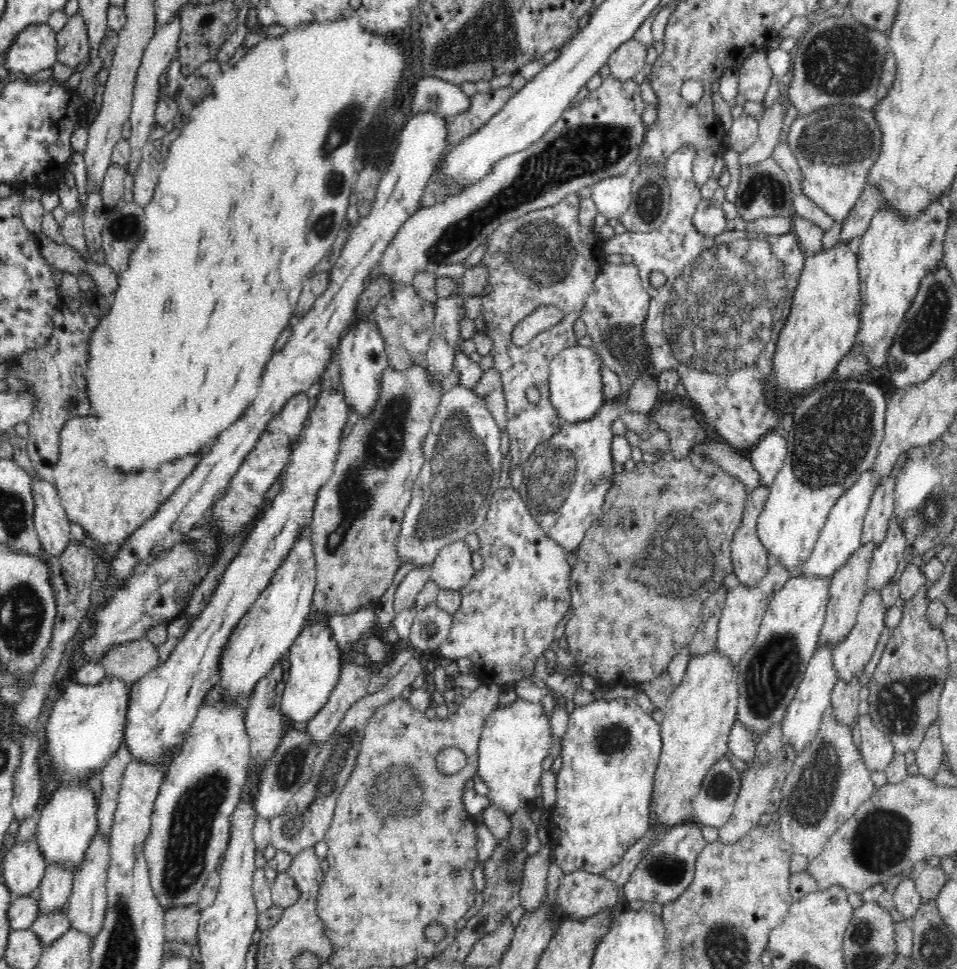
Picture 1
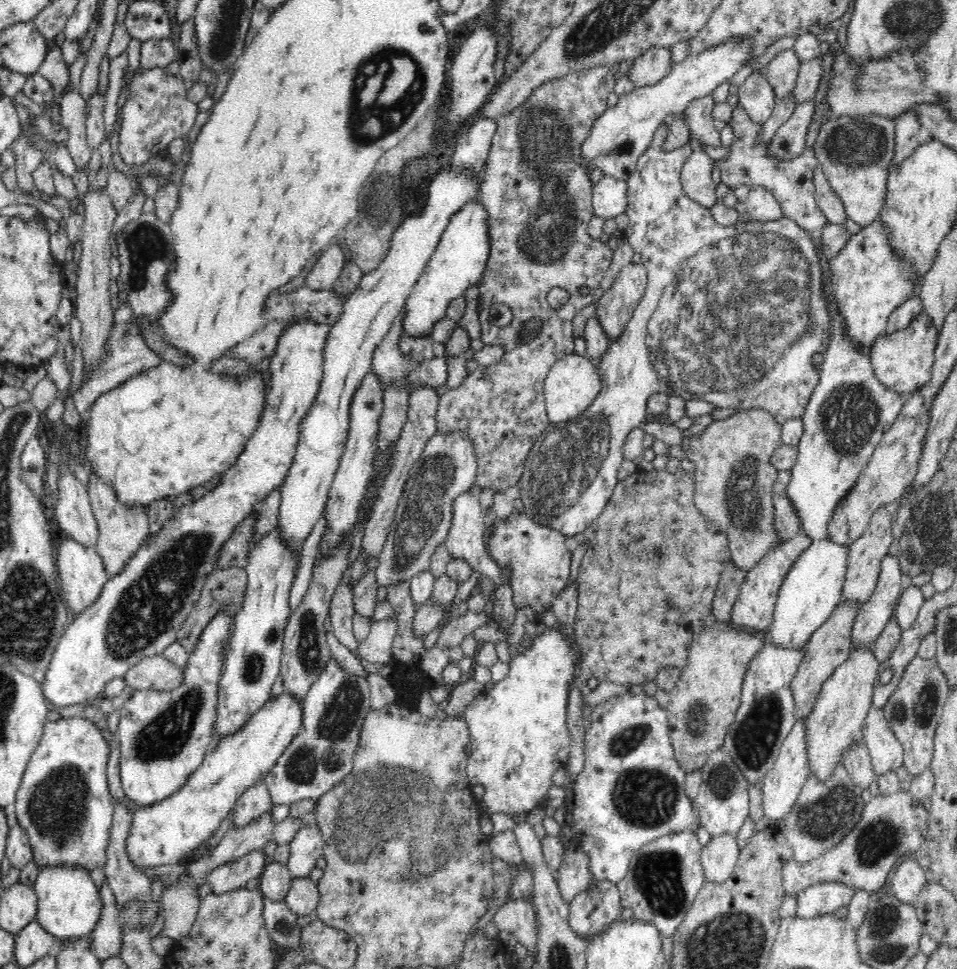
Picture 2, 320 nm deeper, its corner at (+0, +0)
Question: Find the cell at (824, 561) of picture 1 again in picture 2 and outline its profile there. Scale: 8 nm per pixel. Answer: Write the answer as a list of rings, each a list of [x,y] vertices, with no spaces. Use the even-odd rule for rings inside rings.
[[[829,538],[814,539],[792,565],[780,587],[772,624],[765,630],[766,638],[775,646],[805,650],[812,634],[830,618],[842,601],[843,582],[848,572],[849,547],[832,542]]]

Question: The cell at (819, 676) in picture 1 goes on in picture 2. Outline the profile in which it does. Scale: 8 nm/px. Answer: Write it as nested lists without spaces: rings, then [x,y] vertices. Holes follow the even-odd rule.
[[[797,718],[790,734],[786,736],[780,746],[779,756],[774,762],[772,769],[764,776],[764,787],[762,788],[762,808],[764,815],[772,821],[786,819],[793,810],[793,805],[799,798],[806,780],[809,778],[810,767],[807,752],[807,727],[804,718]]]

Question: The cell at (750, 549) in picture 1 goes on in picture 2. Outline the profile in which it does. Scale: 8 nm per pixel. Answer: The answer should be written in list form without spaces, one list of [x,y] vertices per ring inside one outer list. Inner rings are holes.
[[[789,470],[778,472],[772,490],[772,505],[774,505],[774,527],[778,531],[778,542],[784,542],[802,534],[800,530],[800,517],[796,507],[792,505],[786,488],[792,478]]]

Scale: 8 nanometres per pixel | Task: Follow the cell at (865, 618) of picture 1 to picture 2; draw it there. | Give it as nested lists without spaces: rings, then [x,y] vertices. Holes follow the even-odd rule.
[[[856,647],[851,650],[848,660],[836,668],[820,688],[814,708],[807,719],[806,752],[810,773],[820,781],[830,779],[834,766],[841,762],[842,752],[852,744],[863,743],[862,726],[872,707],[872,690],[876,680],[879,662],[872,649]]]

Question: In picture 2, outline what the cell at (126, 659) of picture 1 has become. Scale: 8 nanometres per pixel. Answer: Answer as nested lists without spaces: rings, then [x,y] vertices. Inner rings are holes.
[[[164,654],[142,658],[128,672],[126,686],[134,690],[140,688],[153,688],[154,690],[174,690],[182,684],[183,669],[168,660]]]

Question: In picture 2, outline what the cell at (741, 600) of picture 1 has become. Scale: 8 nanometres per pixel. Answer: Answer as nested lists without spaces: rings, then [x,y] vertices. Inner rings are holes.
[[[800,534],[790,540],[780,542],[771,548],[762,557],[762,560],[747,572],[746,579],[742,582],[740,588],[740,594],[738,594],[738,598],[734,606],[732,606],[729,622],[740,627],[765,633],[765,630],[772,624],[777,596],[784,578],[786,578],[792,565],[796,562],[796,558],[798,558],[812,542],[812,538],[808,537],[808,535]]]

